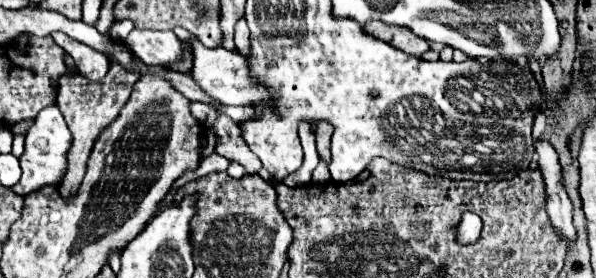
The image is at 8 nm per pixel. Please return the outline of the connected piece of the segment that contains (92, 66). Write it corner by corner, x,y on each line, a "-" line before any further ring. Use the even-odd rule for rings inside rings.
54,33
52,39
60,47
64,47
66,53
70,53
74,57
76,67
84,77
98,81
106,75
108,59
104,55
100,55
100,51
94,51
92,47
86,47
84,43
78,43
76,39
70,39
68,35
62,35
62,33

